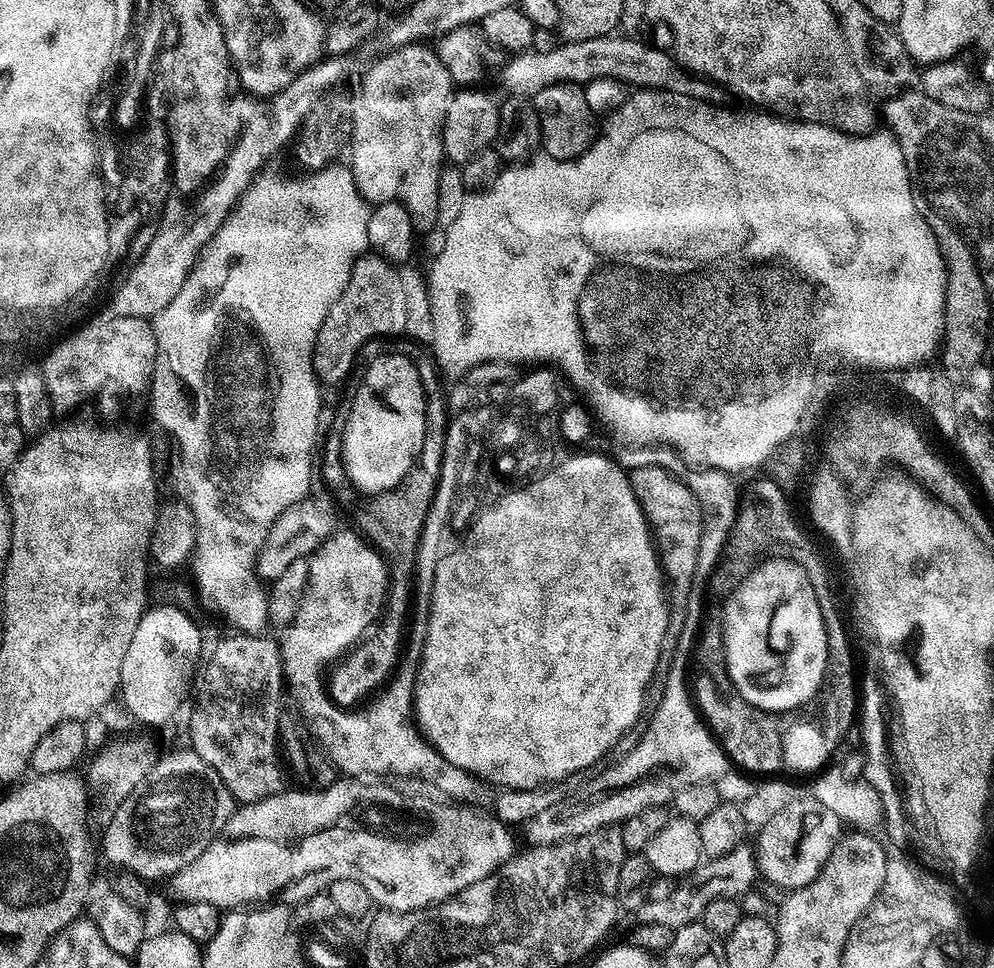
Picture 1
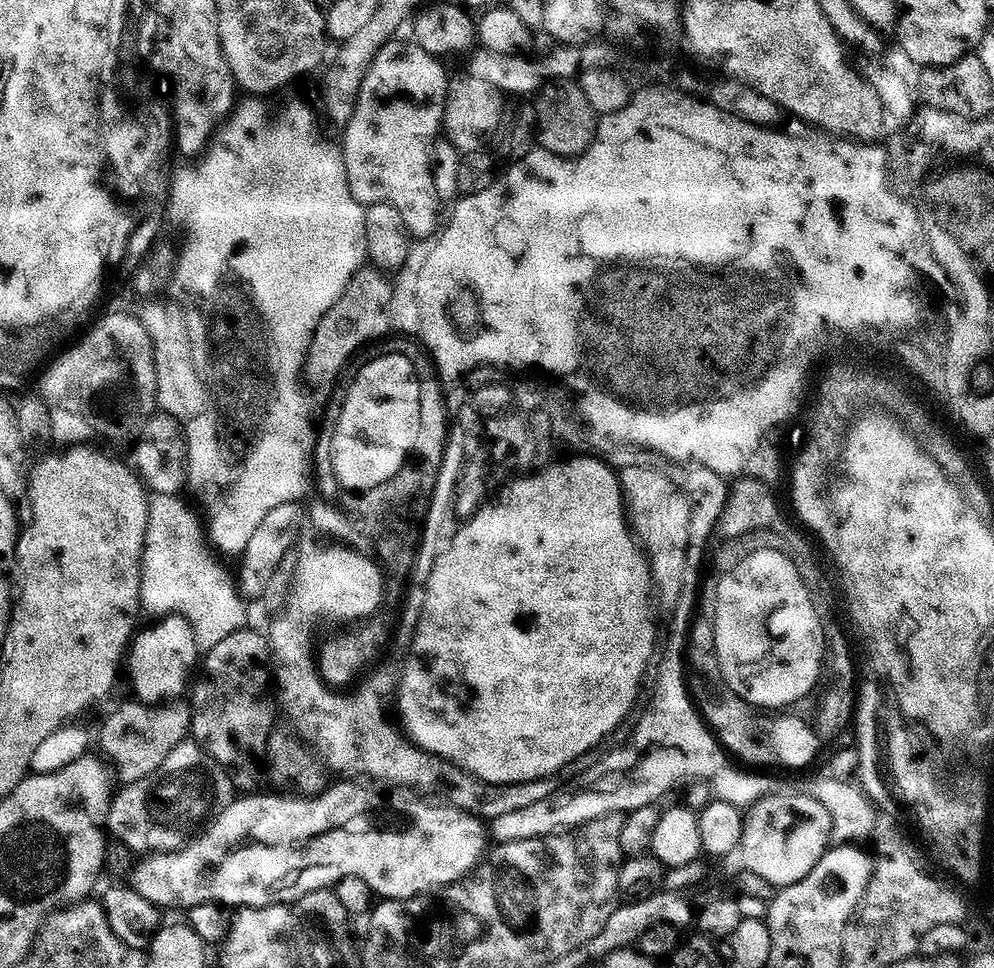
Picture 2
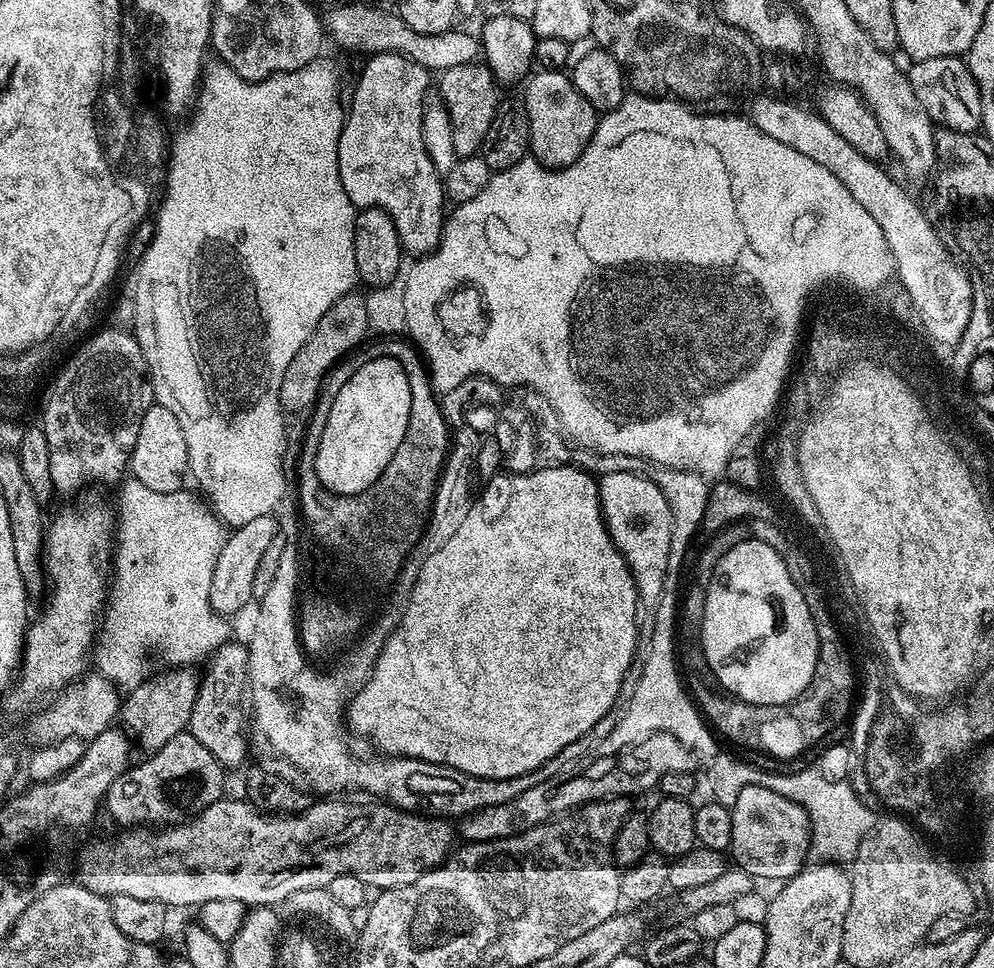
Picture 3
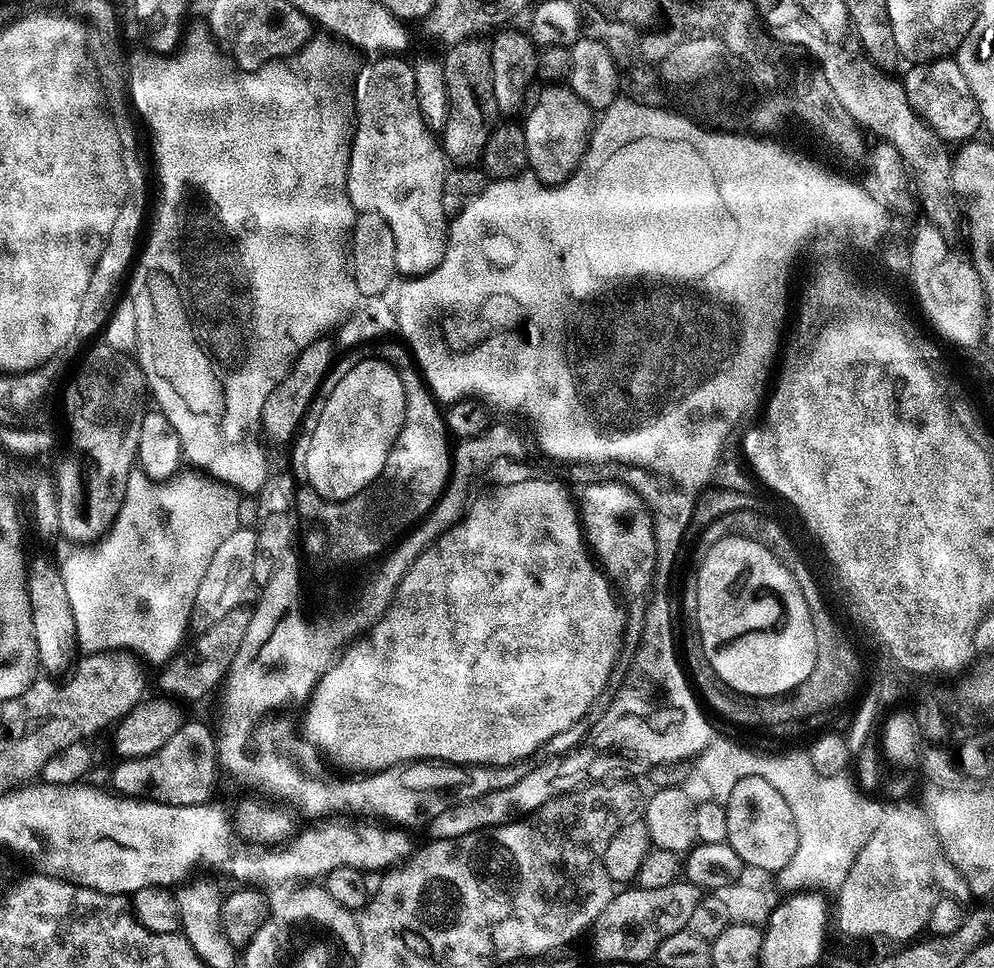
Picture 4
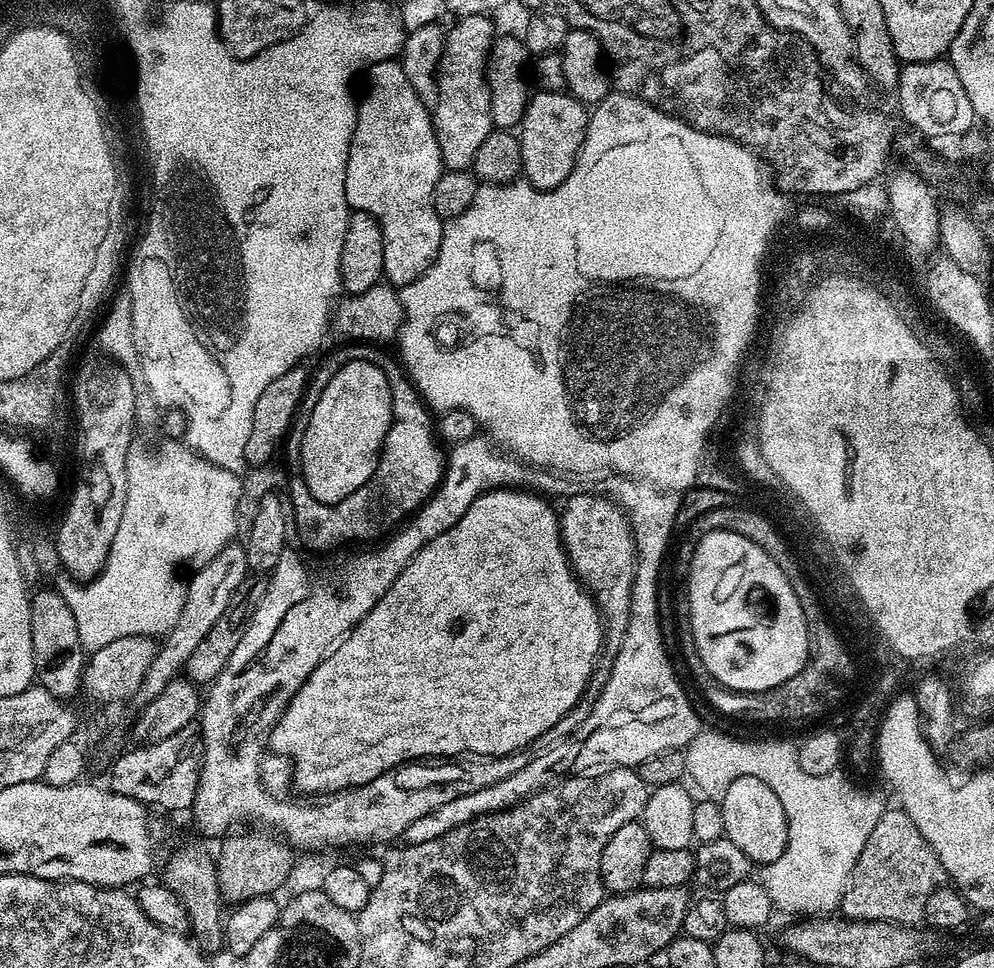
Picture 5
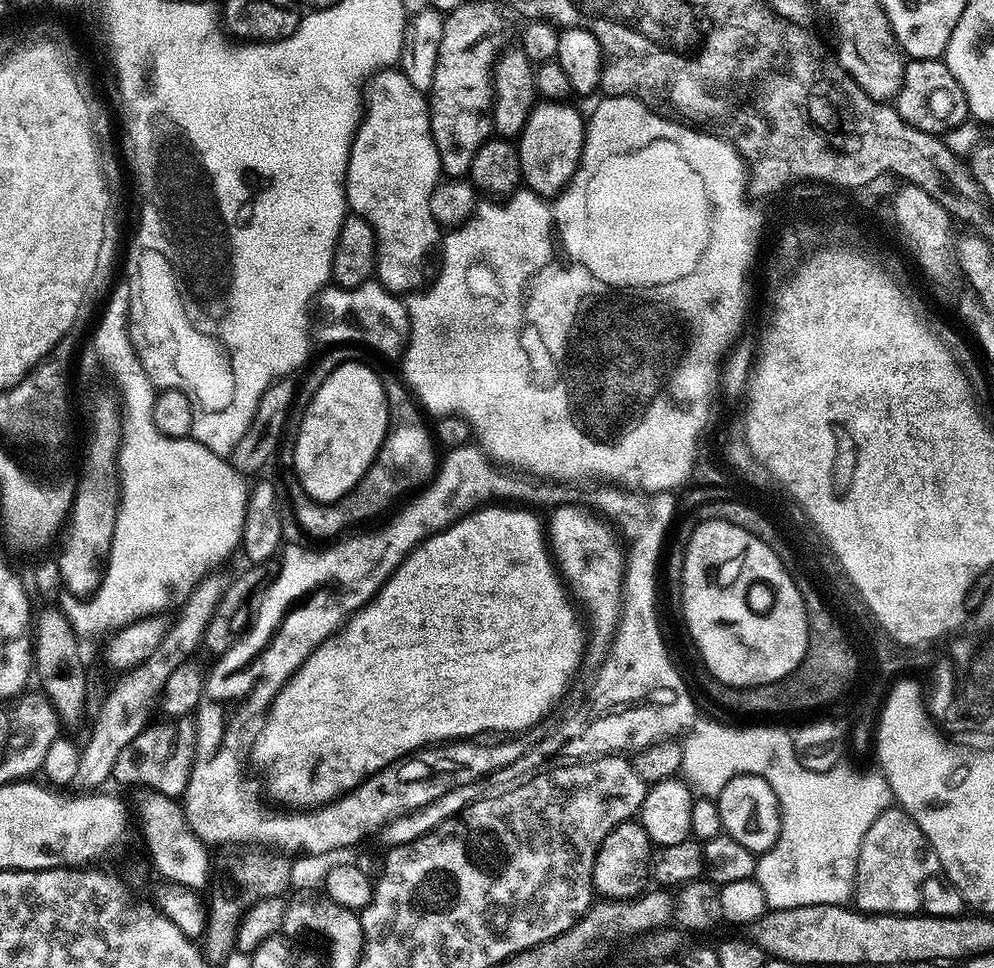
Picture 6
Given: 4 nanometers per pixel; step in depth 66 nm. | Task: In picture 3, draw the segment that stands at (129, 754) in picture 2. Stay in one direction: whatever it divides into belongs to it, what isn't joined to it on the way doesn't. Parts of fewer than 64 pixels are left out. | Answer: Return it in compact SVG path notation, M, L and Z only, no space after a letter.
M190 664L173 667L170 669L172 671L155 679L146 678L125 695L121 703L121 723L146 752L160 749L170 738L189 727L201 681L199 671L196 672L193 668L195 667Z

